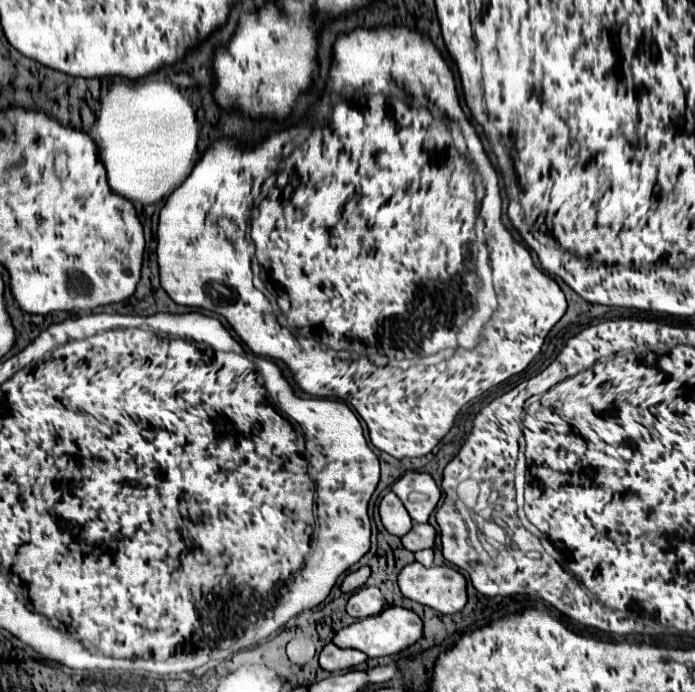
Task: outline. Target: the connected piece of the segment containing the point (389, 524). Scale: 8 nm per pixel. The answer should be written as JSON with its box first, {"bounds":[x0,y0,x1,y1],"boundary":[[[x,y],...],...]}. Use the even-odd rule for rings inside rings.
{"bounds":[380,491,412,537],"boundary":[[[392,491],[386,493],[384,499],[380,501],[380,517],[382,517],[384,527],[392,535],[404,537],[412,529],[412,517],[410,517],[410,513],[404,509],[402,501]]]}

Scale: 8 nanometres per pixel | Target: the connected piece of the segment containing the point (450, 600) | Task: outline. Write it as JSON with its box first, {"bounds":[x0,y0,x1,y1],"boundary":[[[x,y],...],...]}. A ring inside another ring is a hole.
{"bounds":[398,563,468,615],"boundary":[[[412,563],[412,565],[406,565],[400,575],[398,575],[398,585],[400,585],[400,591],[412,599],[412,601],[418,601],[426,607],[432,607],[444,615],[454,615],[454,613],[460,613],[466,603],[468,603],[468,593],[466,593],[466,577],[448,567],[448,565],[442,565],[442,567],[424,567],[420,563]]]}

